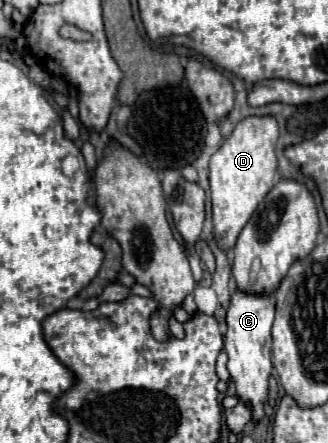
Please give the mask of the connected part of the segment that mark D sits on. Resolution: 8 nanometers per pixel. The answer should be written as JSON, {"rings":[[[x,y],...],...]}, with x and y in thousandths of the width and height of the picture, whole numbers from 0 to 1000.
{"rings":[[[750,264],[720,282],[707,305],[640,359],[640,449],[652,540],[671,562],[695,567],[720,553],[738,512],[756,503],[787,458],[835,422],[848,381],[841,332],[848,282],[835,264]]]}

